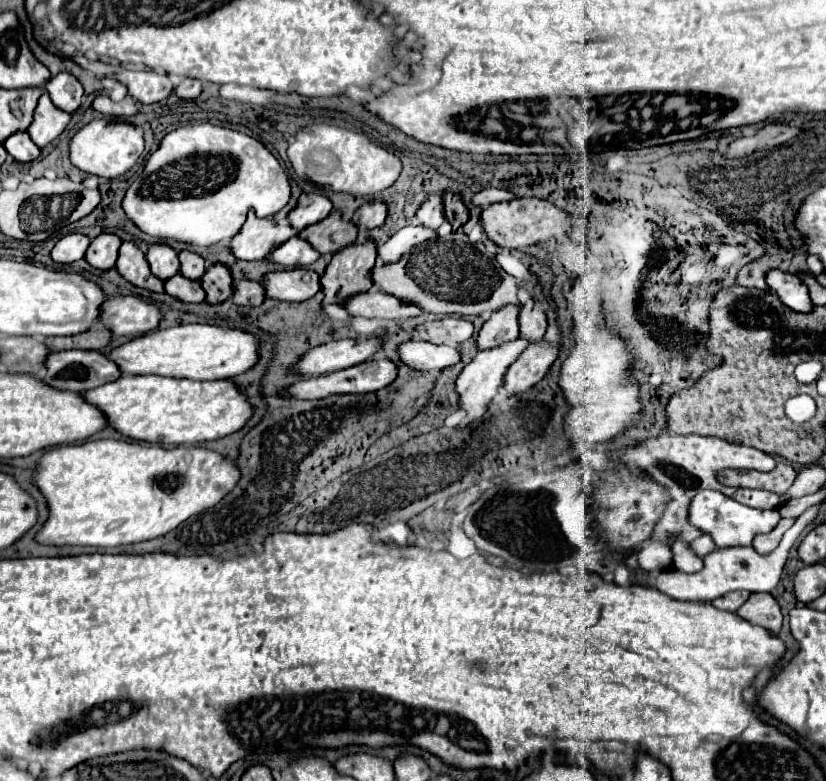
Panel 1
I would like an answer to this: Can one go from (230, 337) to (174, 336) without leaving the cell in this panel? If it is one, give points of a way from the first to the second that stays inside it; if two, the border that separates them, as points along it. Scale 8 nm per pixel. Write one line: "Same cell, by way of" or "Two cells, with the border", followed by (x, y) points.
Same cell, by way of (178, 332)

